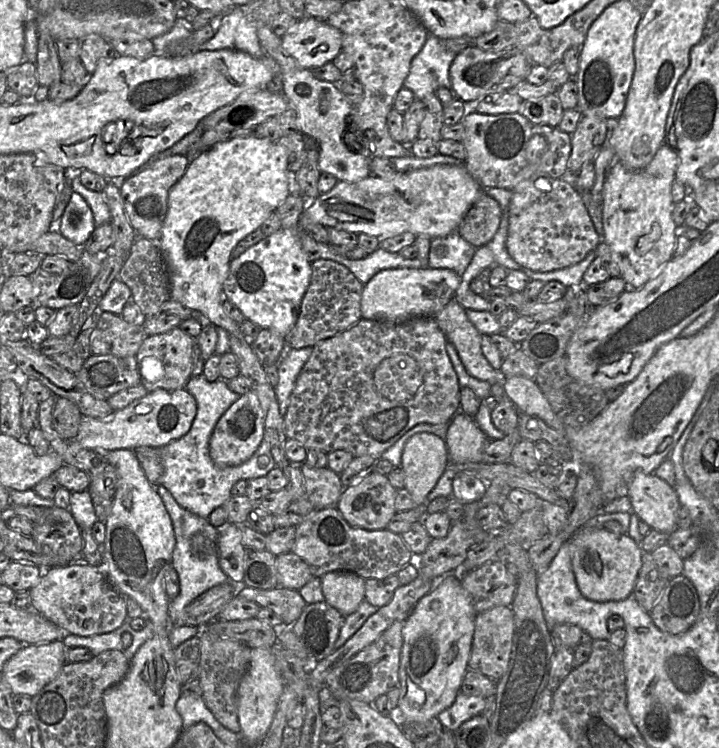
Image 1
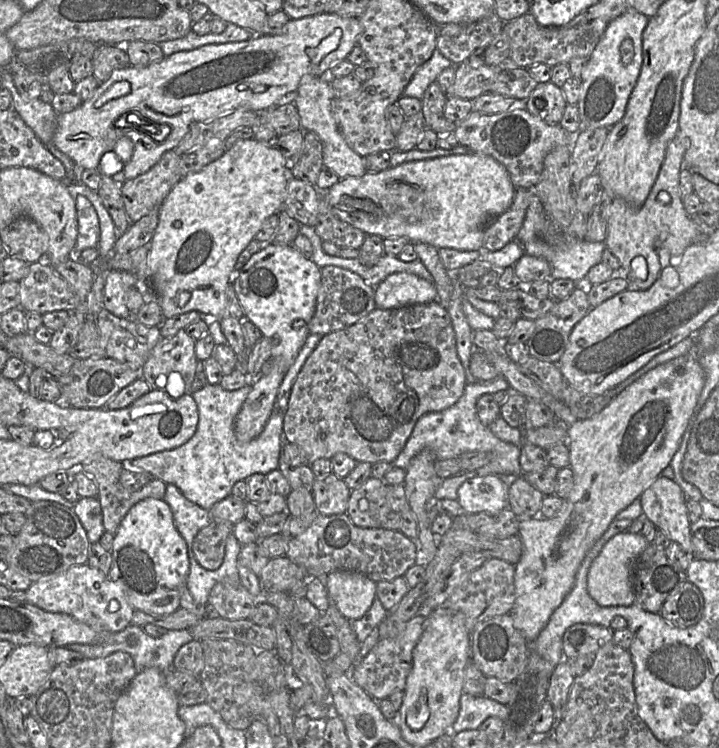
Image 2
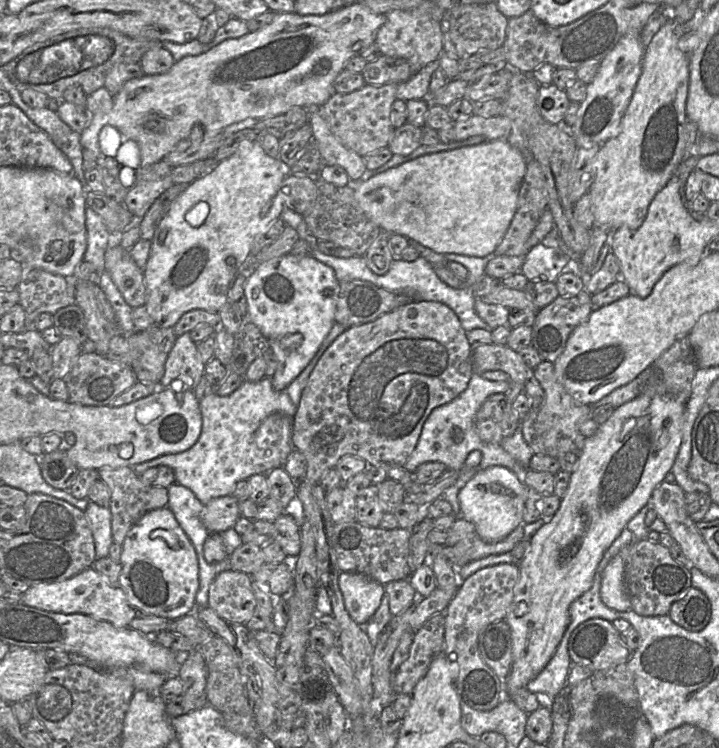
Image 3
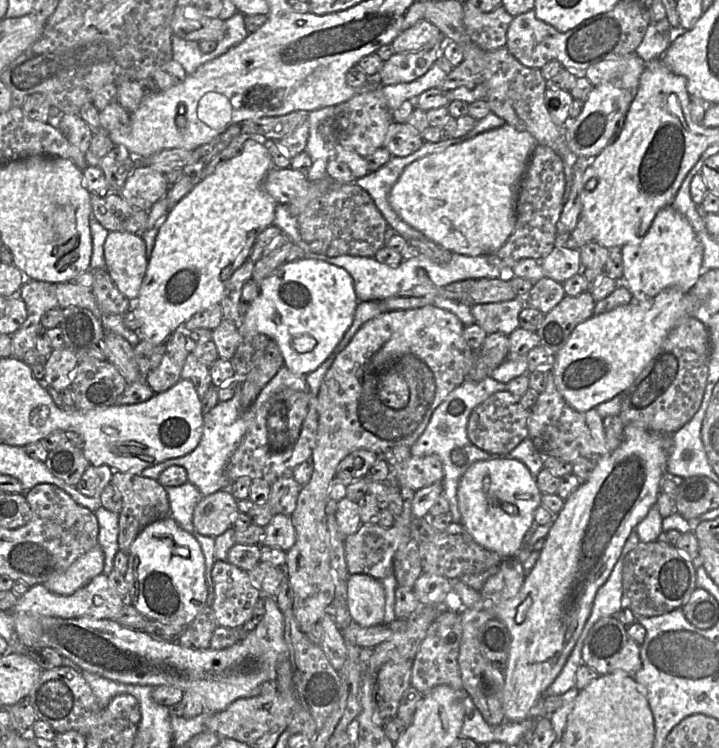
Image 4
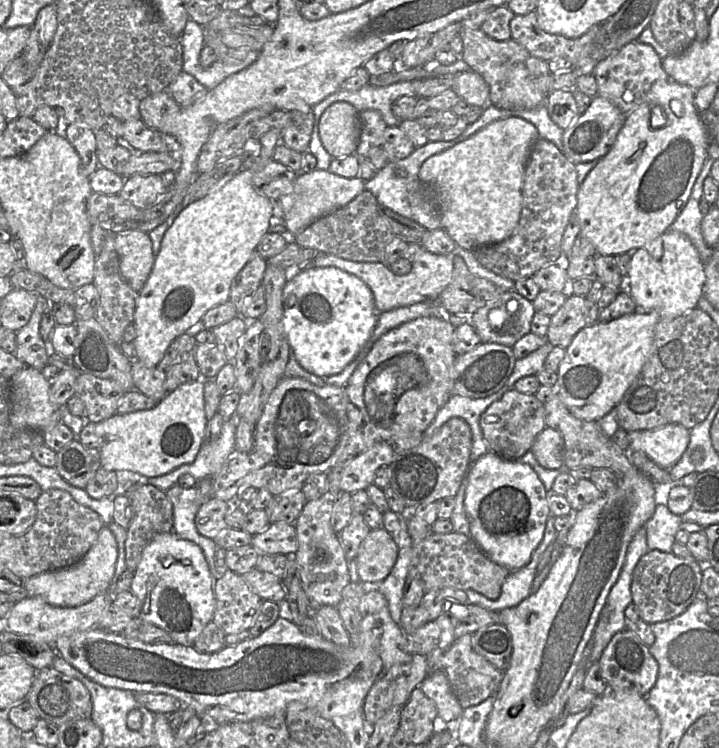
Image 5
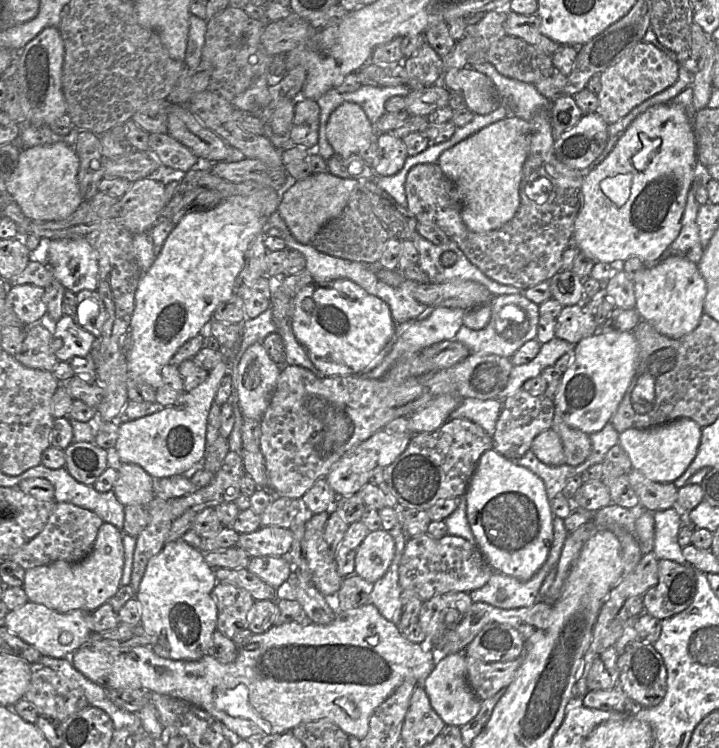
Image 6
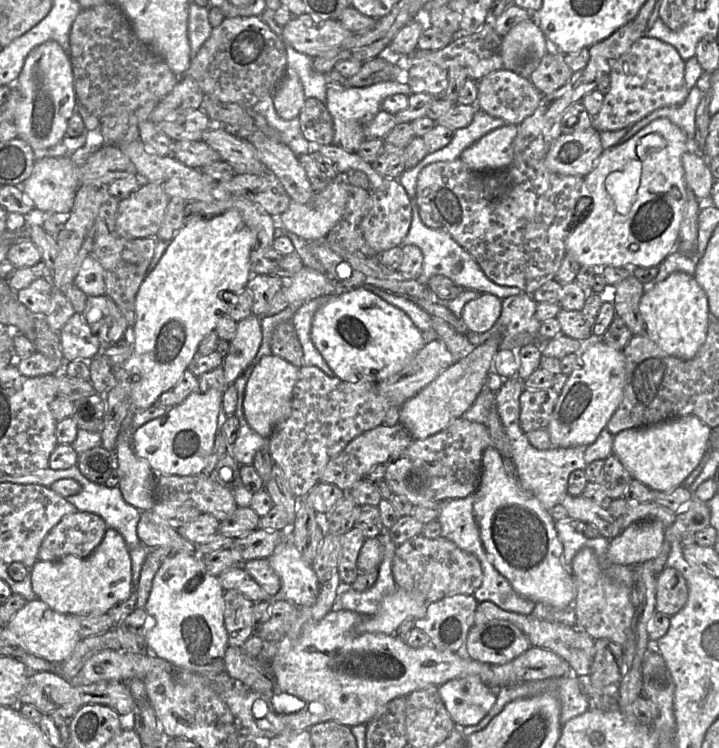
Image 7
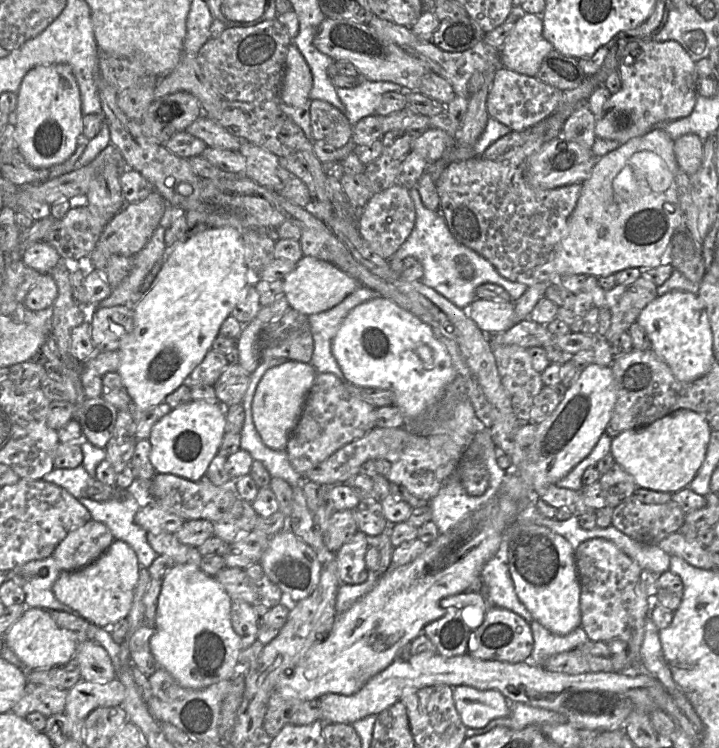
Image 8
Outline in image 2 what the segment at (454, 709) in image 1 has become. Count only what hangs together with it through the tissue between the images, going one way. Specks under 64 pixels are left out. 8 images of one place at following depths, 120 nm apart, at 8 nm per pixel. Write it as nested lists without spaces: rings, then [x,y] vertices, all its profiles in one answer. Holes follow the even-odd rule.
[[[462,693],[457,719],[452,725],[451,732],[478,729],[489,717],[495,716],[501,720],[508,717],[508,706],[484,696],[472,696]]]

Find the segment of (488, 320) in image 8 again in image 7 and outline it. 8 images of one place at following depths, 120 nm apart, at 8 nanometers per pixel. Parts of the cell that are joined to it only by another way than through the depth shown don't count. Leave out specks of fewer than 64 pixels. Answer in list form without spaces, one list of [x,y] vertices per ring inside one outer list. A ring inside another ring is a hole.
[[[481,294],[464,306],[462,320],[469,331],[484,333],[495,325],[501,310],[501,299],[491,294]]]

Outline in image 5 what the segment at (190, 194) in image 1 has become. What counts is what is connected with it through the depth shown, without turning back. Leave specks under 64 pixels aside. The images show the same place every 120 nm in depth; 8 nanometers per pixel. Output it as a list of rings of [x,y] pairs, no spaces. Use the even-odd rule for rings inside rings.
[[[270,130],[259,142],[261,152],[258,157],[247,157],[241,170],[223,187],[185,207],[165,232],[151,273],[136,297],[133,344],[136,358],[145,366],[157,367],[175,338],[185,334],[190,327],[201,321],[208,310],[229,301],[233,279],[248,263],[263,236],[269,232],[276,201],[271,201],[255,190],[253,174],[256,168],[273,159],[275,147],[284,143],[279,130]]]

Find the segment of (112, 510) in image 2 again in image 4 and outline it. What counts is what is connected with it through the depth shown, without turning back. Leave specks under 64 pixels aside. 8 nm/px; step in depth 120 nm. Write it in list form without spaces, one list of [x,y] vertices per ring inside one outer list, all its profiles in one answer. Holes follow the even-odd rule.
[[[114,471],[111,483],[122,495],[122,509],[118,514],[119,550],[127,553],[138,534],[149,524],[170,516],[169,498],[165,487],[157,480],[142,477],[140,474]]]

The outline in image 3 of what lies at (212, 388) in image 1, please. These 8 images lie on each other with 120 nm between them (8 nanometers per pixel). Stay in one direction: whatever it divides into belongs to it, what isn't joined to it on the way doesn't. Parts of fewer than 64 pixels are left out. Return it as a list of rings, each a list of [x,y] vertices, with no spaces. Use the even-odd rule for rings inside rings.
[[[271,377],[257,382],[244,381],[228,396],[212,392],[199,402],[202,414],[202,431],[198,441],[188,450],[163,455],[132,467],[139,476],[146,470],[157,466],[173,469],[175,482],[190,489],[202,504],[217,497],[231,495],[241,480],[248,480],[255,474],[265,474],[262,466],[254,465],[255,434],[262,422],[273,413],[282,413],[294,418],[297,406],[294,405],[287,390],[273,388]]]

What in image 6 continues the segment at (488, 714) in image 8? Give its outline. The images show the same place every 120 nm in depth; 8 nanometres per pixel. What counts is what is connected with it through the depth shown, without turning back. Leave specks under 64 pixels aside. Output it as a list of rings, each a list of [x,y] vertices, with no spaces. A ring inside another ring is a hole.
[[[464,652],[435,655],[435,666],[420,683],[429,696],[431,706],[446,725],[461,727],[477,716],[481,701],[472,691],[466,677],[466,655]]]

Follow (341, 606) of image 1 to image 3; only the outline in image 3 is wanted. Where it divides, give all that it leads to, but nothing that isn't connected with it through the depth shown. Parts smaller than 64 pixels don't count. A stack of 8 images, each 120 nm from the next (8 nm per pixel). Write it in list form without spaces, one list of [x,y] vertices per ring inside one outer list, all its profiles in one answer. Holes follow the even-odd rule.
[[[340,572],[338,585],[344,606],[350,617],[363,626],[378,609],[384,586],[372,578],[357,572]]]

